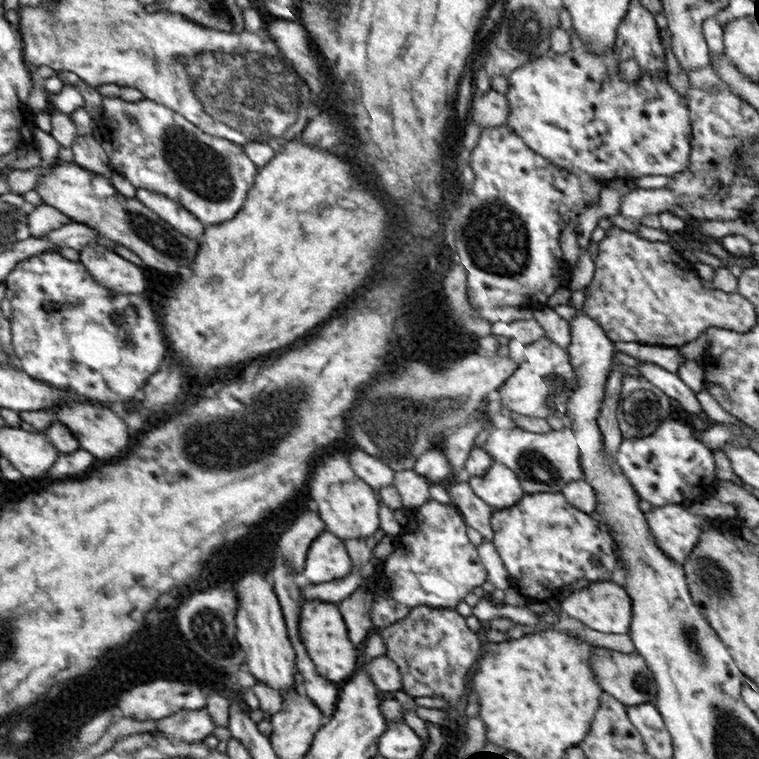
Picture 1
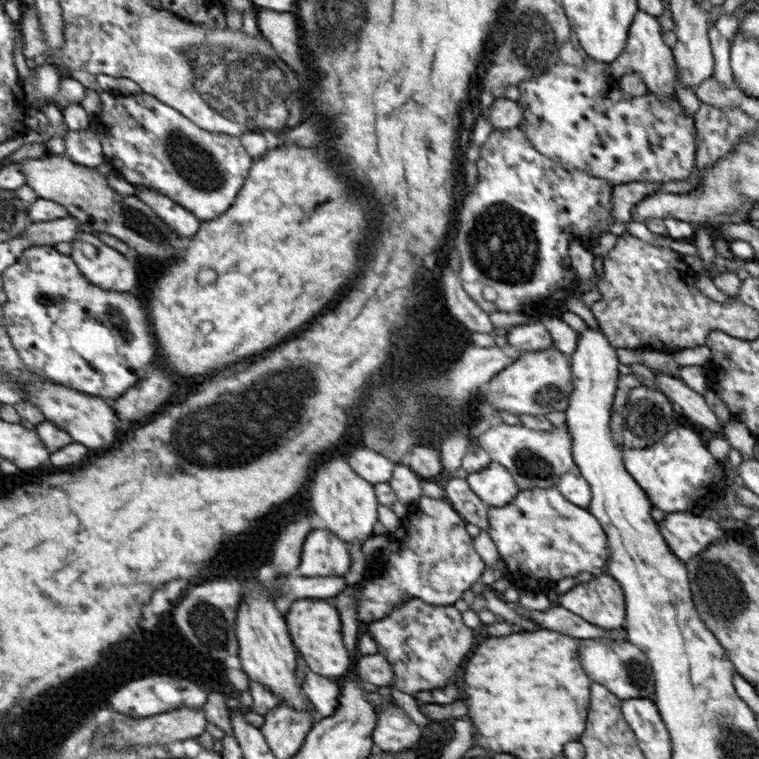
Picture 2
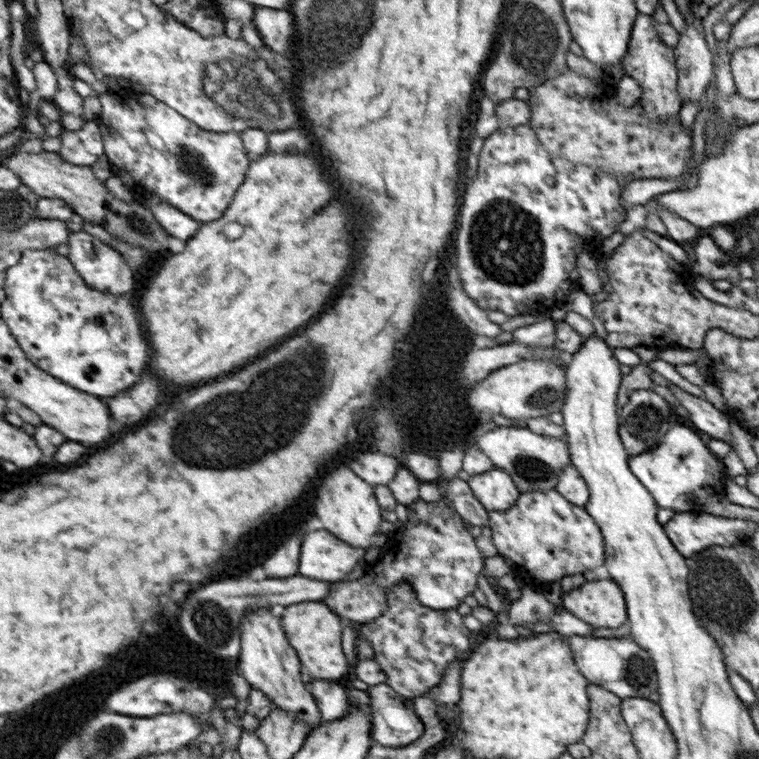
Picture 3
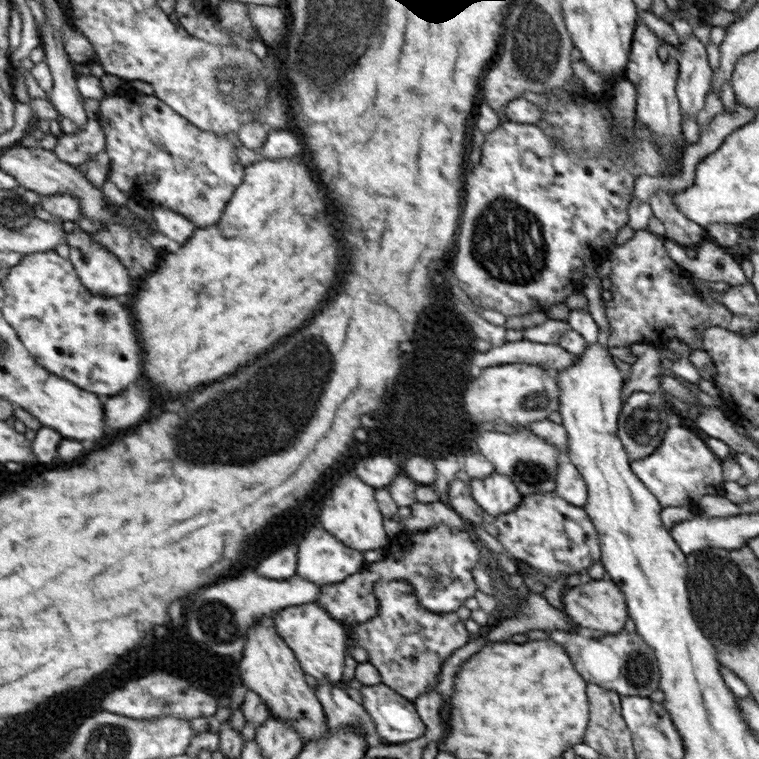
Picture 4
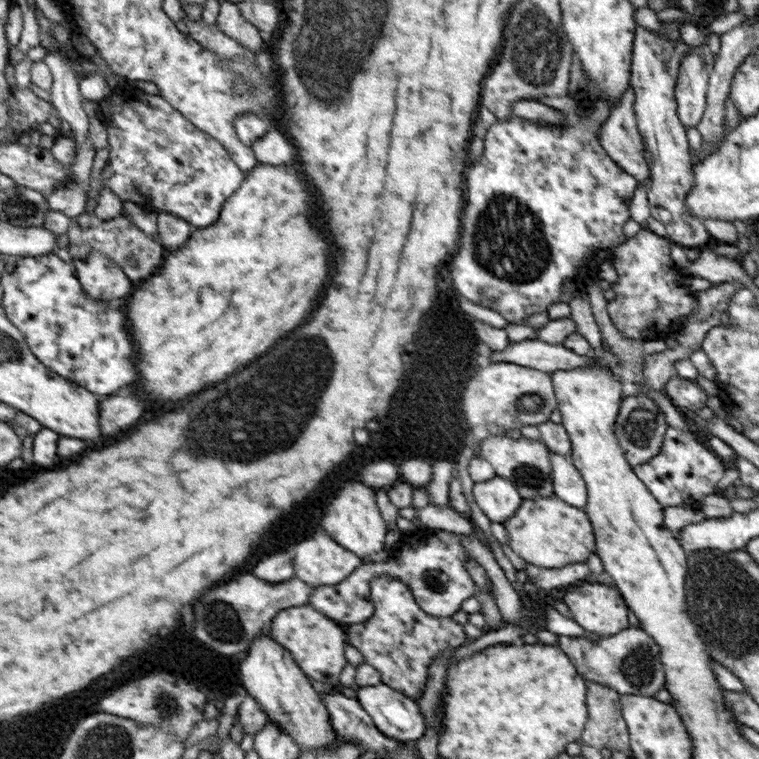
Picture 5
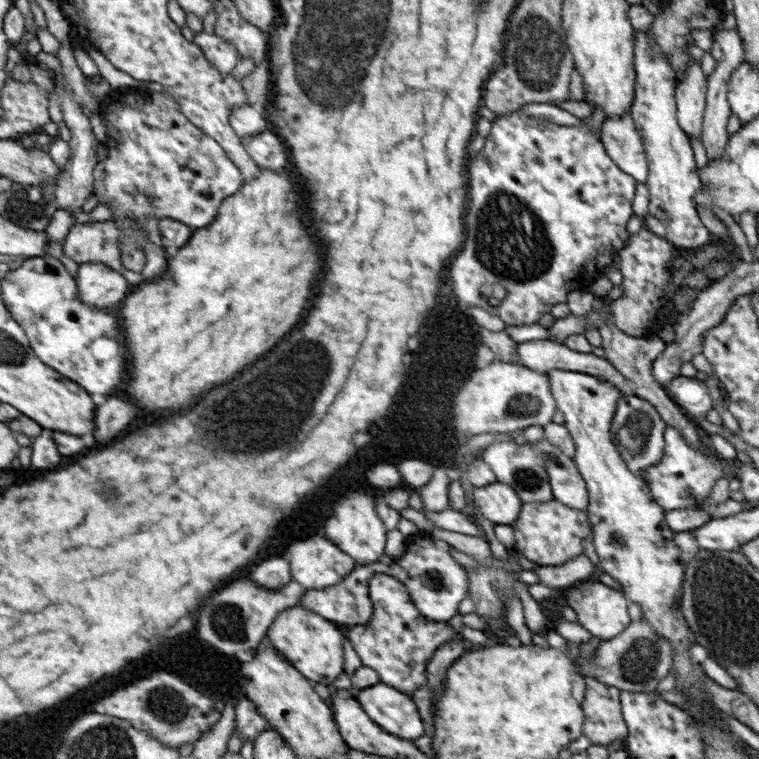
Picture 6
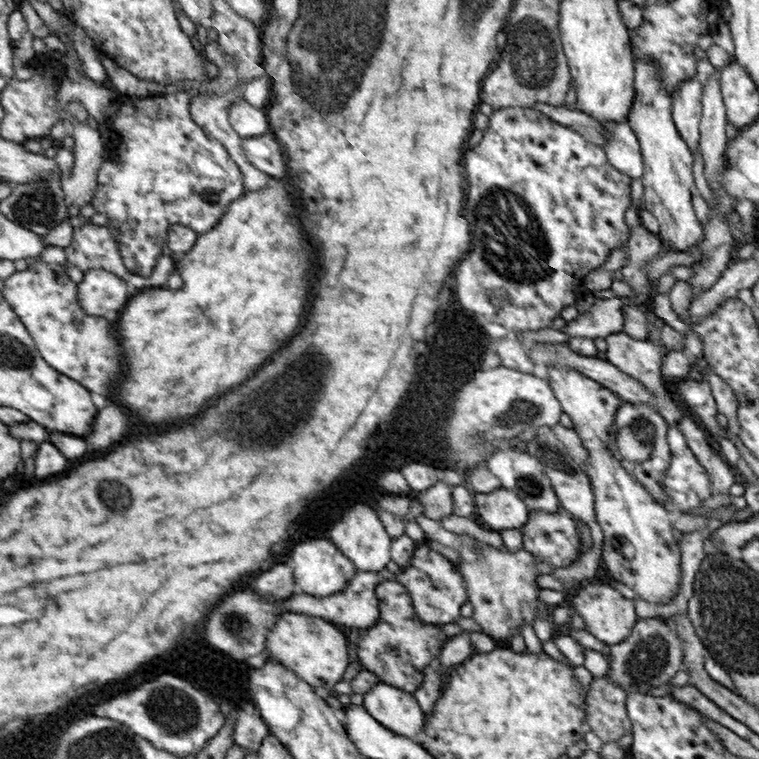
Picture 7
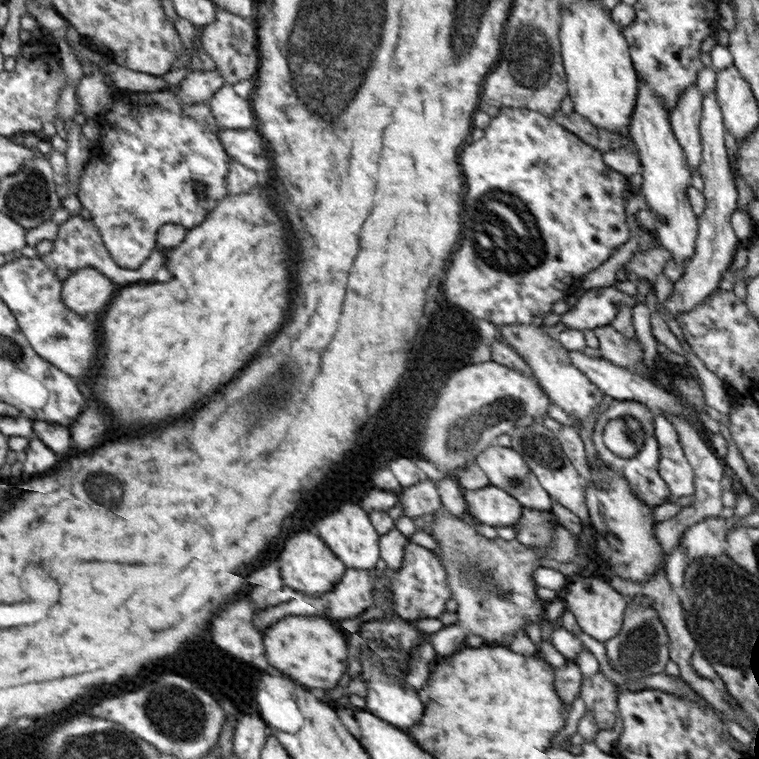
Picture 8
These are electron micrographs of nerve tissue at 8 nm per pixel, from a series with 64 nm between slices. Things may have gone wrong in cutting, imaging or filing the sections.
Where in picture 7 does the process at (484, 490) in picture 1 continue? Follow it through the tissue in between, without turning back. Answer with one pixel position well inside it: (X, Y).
(500, 510)

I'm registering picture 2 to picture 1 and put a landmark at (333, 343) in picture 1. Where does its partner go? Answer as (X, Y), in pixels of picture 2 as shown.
(328, 337)

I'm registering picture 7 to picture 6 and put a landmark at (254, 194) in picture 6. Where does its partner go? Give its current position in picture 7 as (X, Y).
(259, 197)

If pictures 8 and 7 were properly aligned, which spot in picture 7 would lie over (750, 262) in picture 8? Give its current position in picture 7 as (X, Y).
(752, 262)

